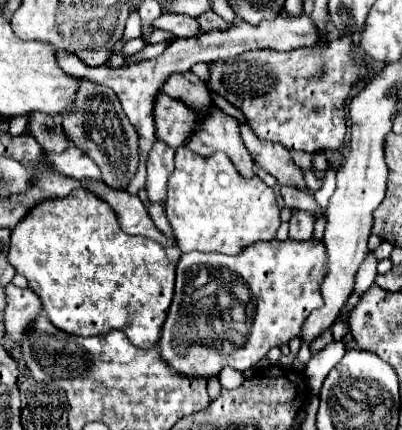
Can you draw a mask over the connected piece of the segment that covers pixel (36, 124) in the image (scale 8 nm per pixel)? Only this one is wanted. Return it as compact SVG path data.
M32 113L30 115L30 123L28 123L28 131L30 135L40 143L40 147L44 151L52 151L52 153L62 153L66 149L66 133L60 125L56 125L56 119L44 113Z

